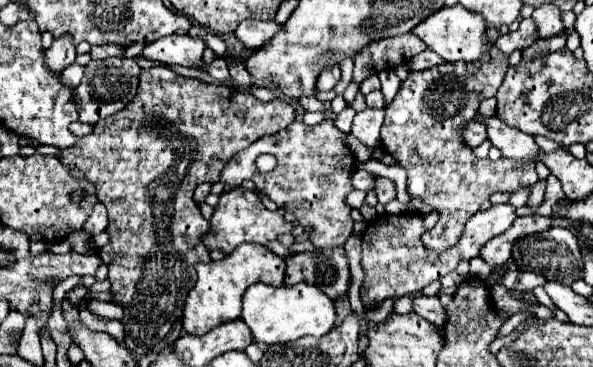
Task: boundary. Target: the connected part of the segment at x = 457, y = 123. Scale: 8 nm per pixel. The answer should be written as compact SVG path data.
M494 47L494 63L480 63L480 77L460 77L456 73L456 81L452 81L454 79L452 65L436 65L422 71L410 71L408 79L402 81L396 97L386 107L386 119L382 125L382 147L398 161L400 167L406 169L410 197L428 203L440 215L436 227L422 235L422 243L430 253L444 253L446 249L454 247L460 235L464 233L466 221L476 211L480 211L482 201L490 199L492 193L496 191L512 193L518 187L532 185L538 181L534 163L524 163L516 159L514 161L512 159L498 159L498 161L490 161L489 158L479 159L472 155L472 149L468 149L460 139L458 129L468 121L472 121L472 115L478 113L478 107L484 99L496 95L500 83L504 81L506 71L508 71L508 57L498 47Z

